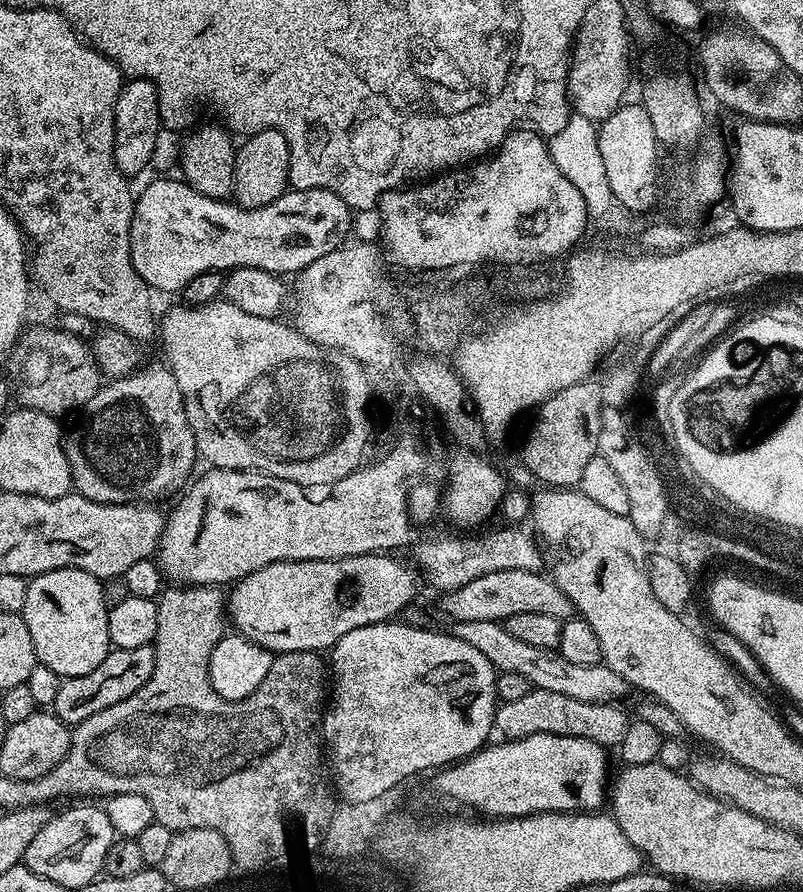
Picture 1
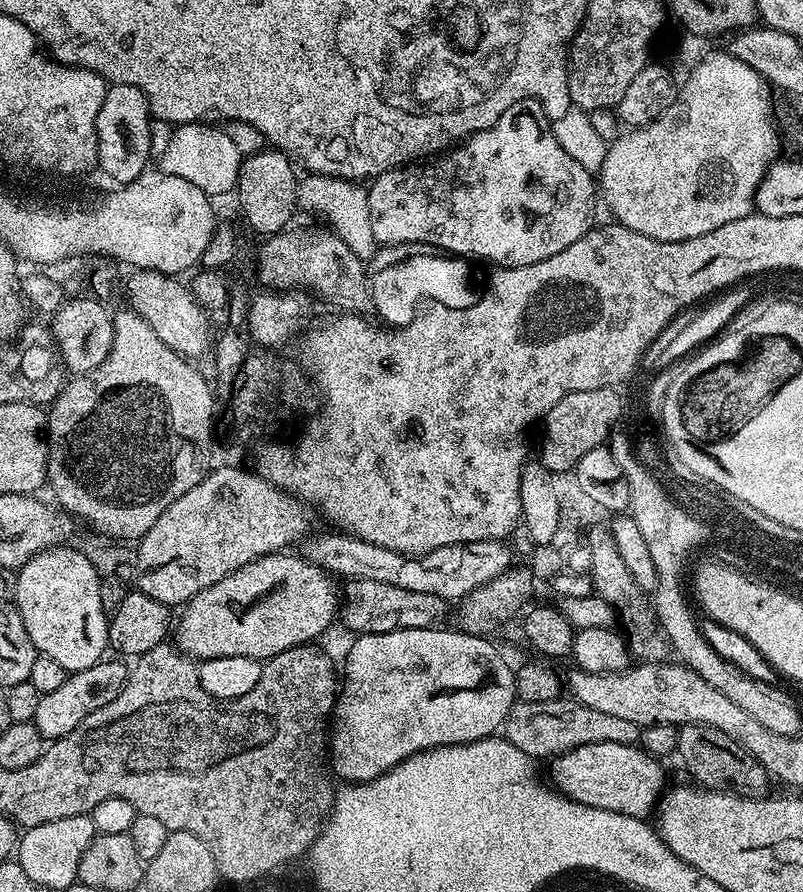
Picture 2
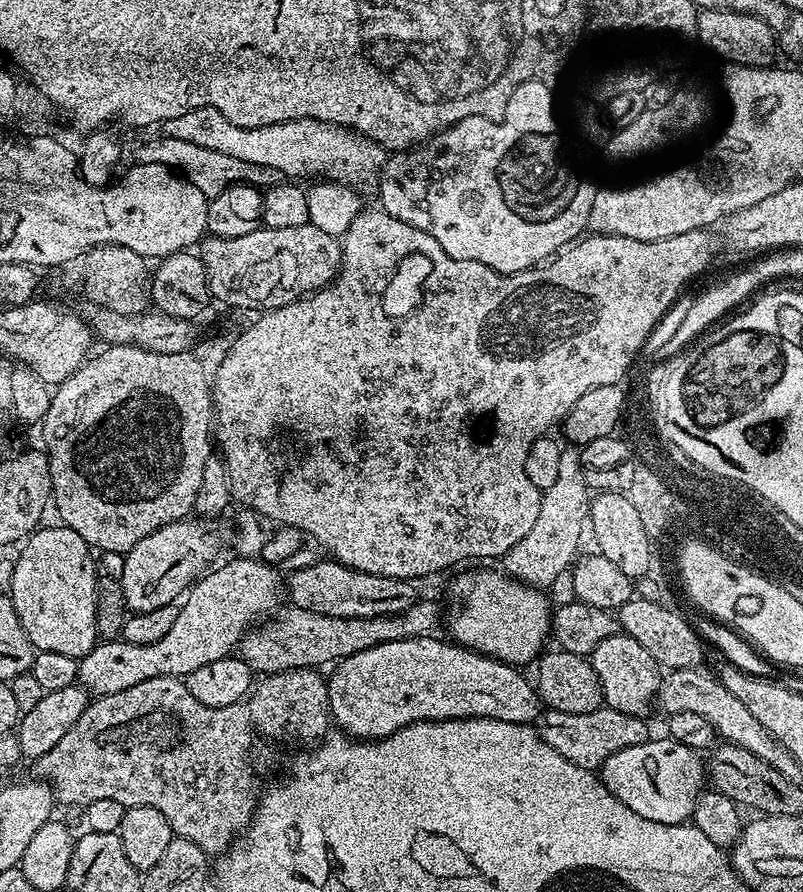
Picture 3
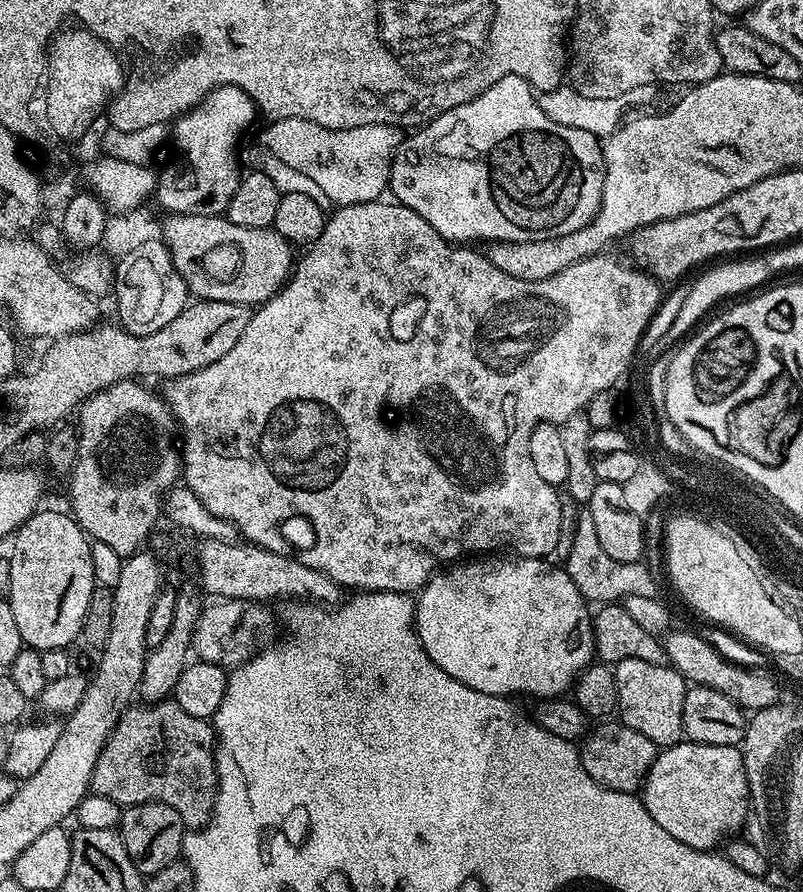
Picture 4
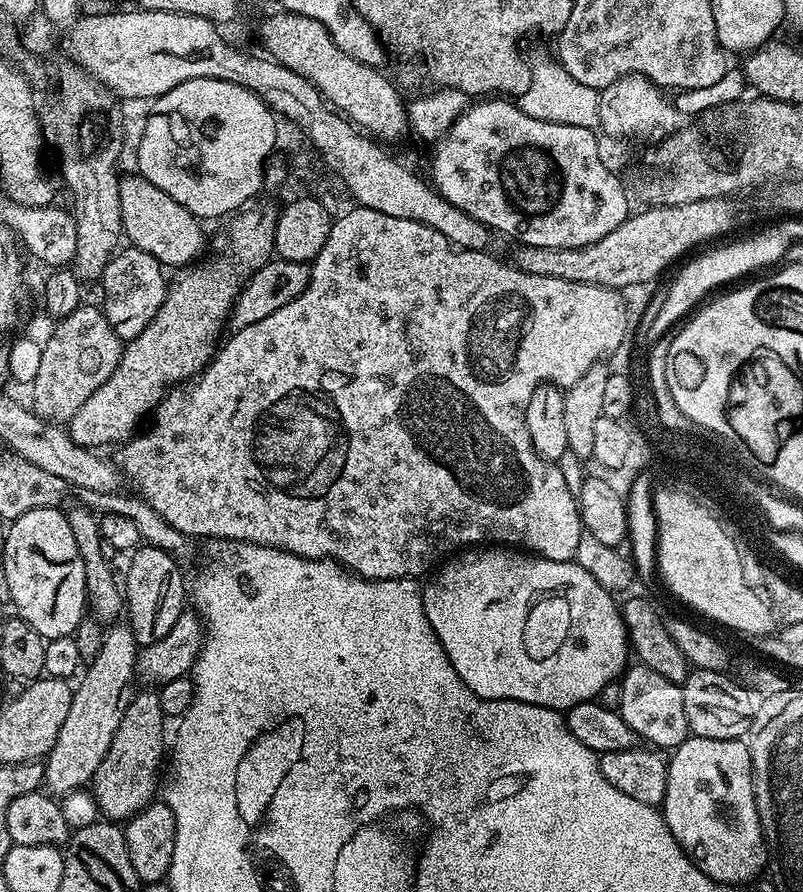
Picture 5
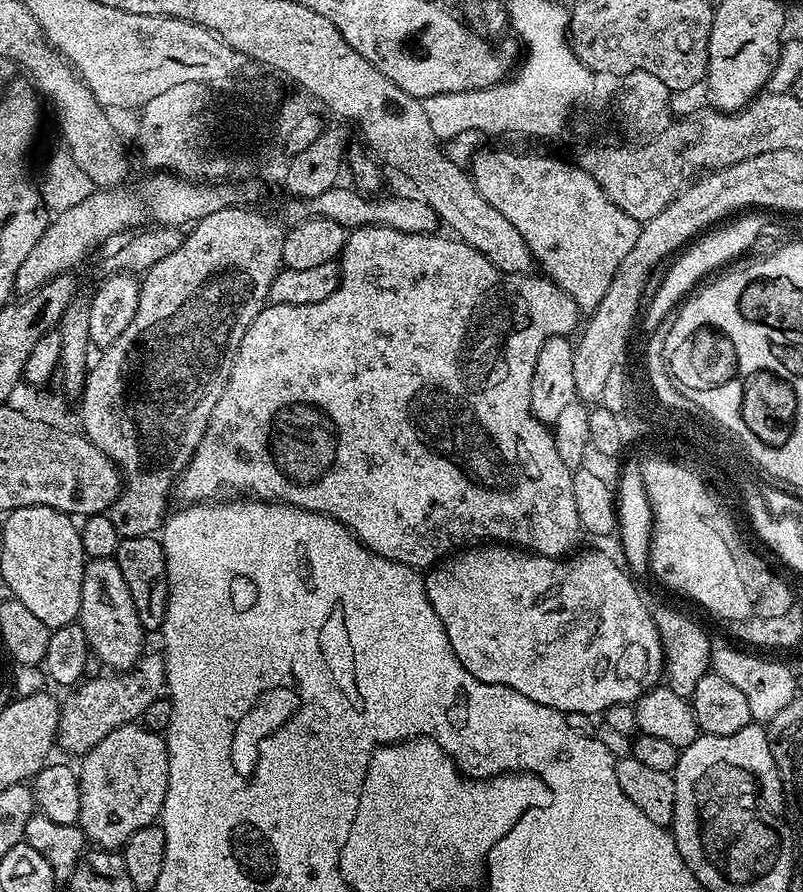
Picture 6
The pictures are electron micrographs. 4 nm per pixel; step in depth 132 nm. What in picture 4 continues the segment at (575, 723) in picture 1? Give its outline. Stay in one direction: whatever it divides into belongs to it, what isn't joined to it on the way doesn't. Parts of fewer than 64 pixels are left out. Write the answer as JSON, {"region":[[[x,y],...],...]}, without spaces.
{"region":[[[612,722],[601,723],[597,732],[592,730],[585,735],[578,748],[582,766],[586,774],[604,788],[639,793],[643,789],[650,766],[656,760],[656,744],[643,734],[638,734],[638,730],[630,730],[630,726],[619,722],[610,723]]]}

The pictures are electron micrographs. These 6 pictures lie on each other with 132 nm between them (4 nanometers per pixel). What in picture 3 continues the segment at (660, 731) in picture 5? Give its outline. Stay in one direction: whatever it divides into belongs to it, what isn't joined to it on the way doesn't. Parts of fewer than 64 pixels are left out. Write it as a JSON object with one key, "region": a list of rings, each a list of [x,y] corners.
{"region":[[[623,634],[611,636],[592,651],[590,661],[601,682],[604,704],[607,707],[631,716],[649,715],[648,711],[652,704],[654,708],[660,695],[662,669],[640,643]]]}

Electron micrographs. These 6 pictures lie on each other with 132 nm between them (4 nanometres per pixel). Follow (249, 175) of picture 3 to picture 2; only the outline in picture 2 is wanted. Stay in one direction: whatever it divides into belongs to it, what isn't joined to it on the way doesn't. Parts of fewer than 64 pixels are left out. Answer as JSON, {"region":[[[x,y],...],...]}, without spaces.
{"region":[[[196,121],[177,125],[172,132],[158,164],[162,172],[193,183],[210,198],[235,191],[243,156],[237,147],[229,145],[227,133],[222,128]]]}

